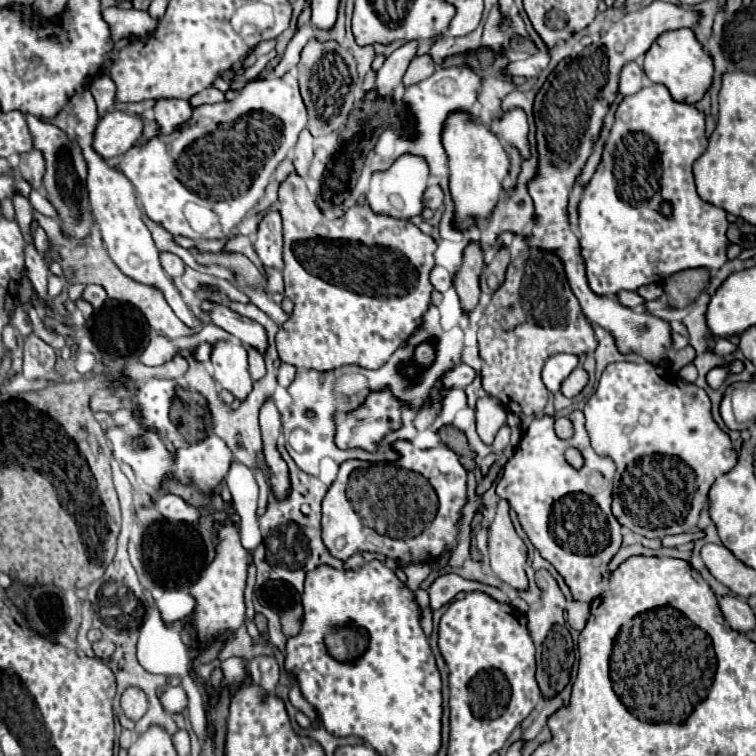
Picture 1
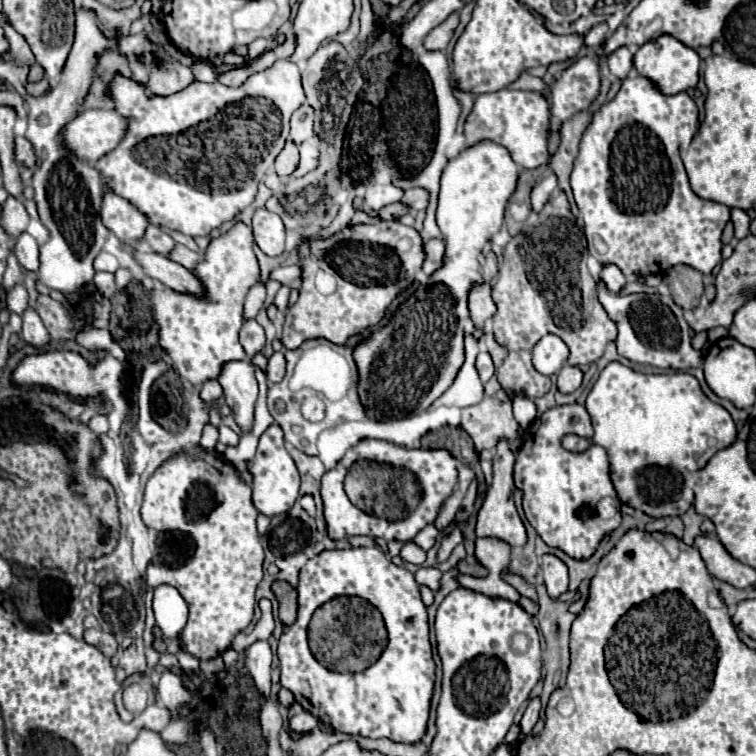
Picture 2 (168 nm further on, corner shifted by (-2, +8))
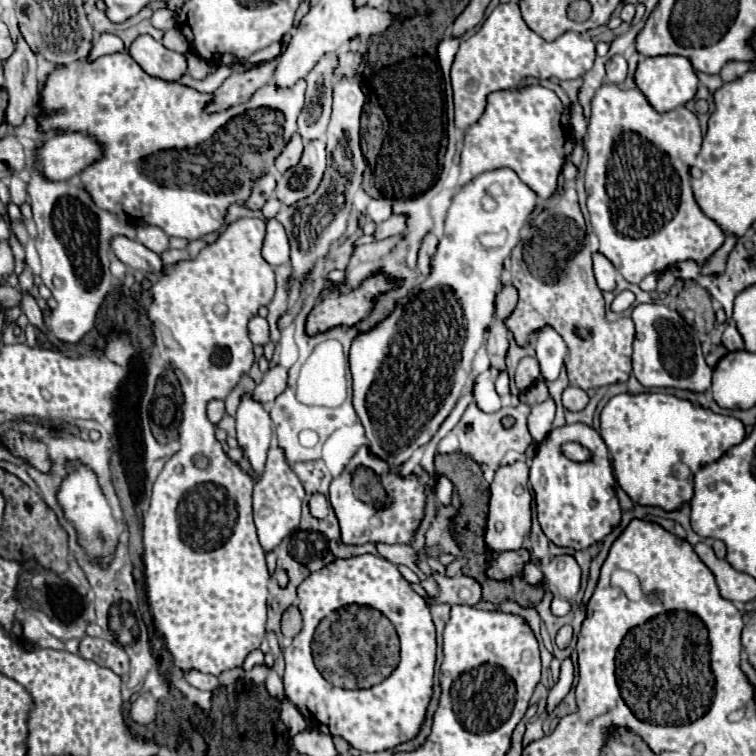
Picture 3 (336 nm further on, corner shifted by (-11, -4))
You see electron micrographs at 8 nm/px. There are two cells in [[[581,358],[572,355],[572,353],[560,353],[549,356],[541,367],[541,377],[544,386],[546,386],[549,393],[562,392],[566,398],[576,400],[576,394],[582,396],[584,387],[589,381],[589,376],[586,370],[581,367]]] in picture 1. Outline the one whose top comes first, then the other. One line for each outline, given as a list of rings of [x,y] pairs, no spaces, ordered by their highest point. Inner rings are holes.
[[[560,353],[549,356],[541,367],[541,377],[544,386],[549,393],[560,391],[562,382],[569,374],[581,363],[581,358],[572,355],[572,353]]]
[[[581,365],[577,366],[577,368],[574,368],[569,376],[567,376],[564,382],[562,382],[559,392],[562,392],[566,398],[576,400],[576,394],[580,394],[581,396],[584,394],[584,387],[589,381],[588,377],[586,370],[582,368]]]

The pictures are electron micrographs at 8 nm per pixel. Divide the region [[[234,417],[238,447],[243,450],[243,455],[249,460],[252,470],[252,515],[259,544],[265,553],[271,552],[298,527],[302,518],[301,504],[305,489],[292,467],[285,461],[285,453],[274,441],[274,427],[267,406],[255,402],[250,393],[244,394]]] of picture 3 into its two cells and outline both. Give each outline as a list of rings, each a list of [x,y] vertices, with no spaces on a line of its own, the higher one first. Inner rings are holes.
[[[250,393],[244,394],[236,410],[236,439],[238,447],[251,466],[252,482],[260,480],[267,453],[274,442],[274,427],[267,406],[255,402]]]
[[[272,442],[267,453],[266,464],[260,480],[254,483],[252,494],[252,515],[261,548],[264,552],[276,550],[281,541],[296,529],[302,518],[301,504],[305,496],[305,489],[292,467],[285,461],[285,453]]]

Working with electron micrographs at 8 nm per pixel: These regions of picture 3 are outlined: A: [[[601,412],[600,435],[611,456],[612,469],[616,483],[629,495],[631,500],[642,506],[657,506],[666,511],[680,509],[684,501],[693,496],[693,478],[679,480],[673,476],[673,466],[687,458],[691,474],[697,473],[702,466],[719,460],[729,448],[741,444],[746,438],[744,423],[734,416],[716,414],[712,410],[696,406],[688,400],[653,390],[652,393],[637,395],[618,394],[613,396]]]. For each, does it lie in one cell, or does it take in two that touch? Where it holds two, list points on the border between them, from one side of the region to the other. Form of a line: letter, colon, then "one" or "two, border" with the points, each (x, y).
A: one

